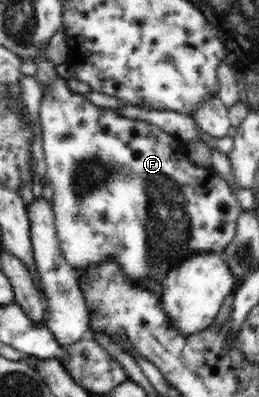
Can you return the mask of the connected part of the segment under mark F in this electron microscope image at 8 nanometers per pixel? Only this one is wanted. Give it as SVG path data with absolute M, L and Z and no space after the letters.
M57 75L57 78L43 88L42 102L39 110L39 119L42 129L43 150L47 169L48 181L52 182L54 188L54 199L52 207L55 213L55 226L57 237L59 237L59 247L63 251L63 257L76 272L82 273L87 269L92 269L100 265L101 261L115 259L127 279L135 281L137 286L143 281L161 281L166 277L166 272L172 264L183 260L184 256L191 253L202 253L203 251L223 254L226 246L232 241L236 233L237 219L242 211L237 197L233 194L227 181L214 170L213 166L201 167L189 160L187 143L183 142L173 134L169 134L154 124L135 118L125 118L120 114L115 114L113 109L101 108L85 99L82 94L75 93L67 86L65 78Z

